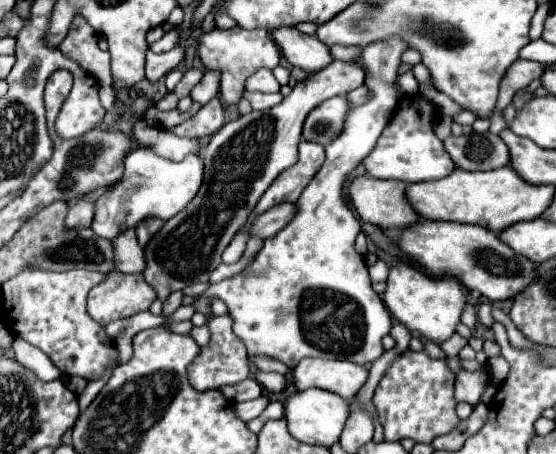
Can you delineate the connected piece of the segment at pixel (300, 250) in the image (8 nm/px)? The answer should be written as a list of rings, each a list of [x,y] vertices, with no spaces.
[[[387,37],[387,41],[375,41],[367,45],[367,49],[363,49],[363,65],[369,71],[369,75],[365,77],[365,85],[371,89],[373,97],[365,105],[351,109],[343,133],[331,145],[325,147],[327,159],[313,177],[313,181],[301,193],[297,201],[297,215],[277,235],[265,239],[259,253],[241,273],[223,279],[217,285],[209,285],[209,289],[213,287],[211,291],[215,291],[211,297],[219,297],[229,307],[233,331],[245,343],[249,359],[265,355],[293,369],[305,357],[343,359],[365,365],[385,353],[381,339],[391,329],[391,315],[379,295],[371,289],[371,279],[363,255],[355,251],[355,237],[361,227],[353,209],[347,205],[345,183],[353,169],[373,151],[381,131],[397,109],[395,79],[397,67],[401,65],[401,53],[405,49],[407,45],[403,45],[399,37]]]

